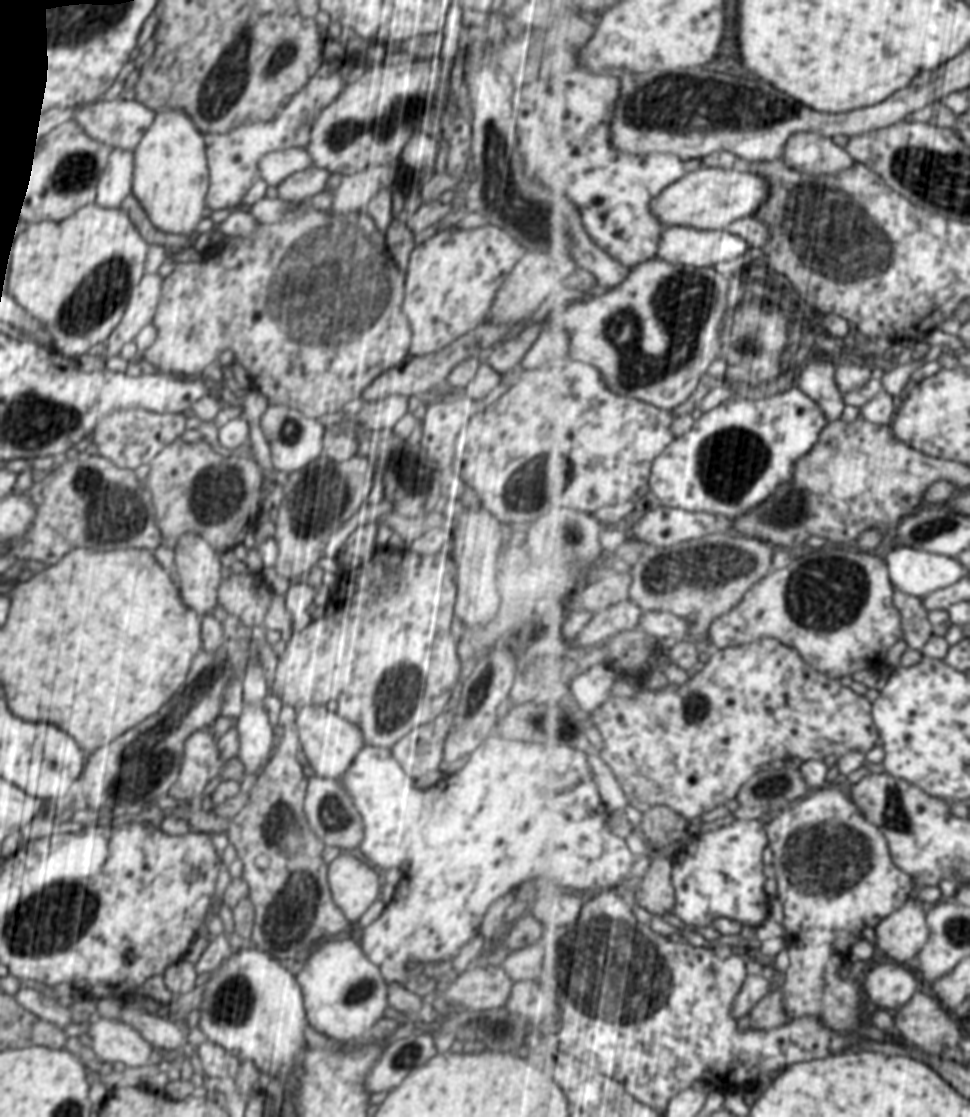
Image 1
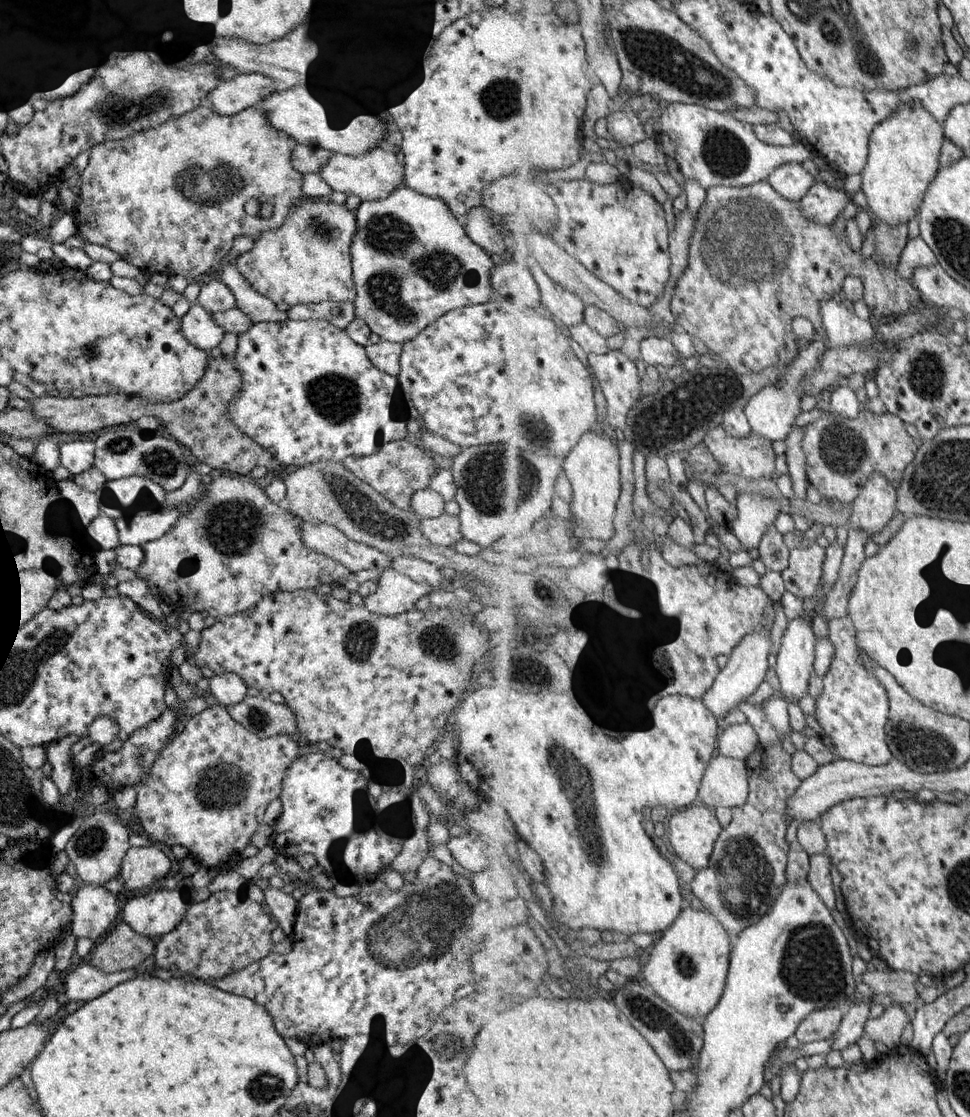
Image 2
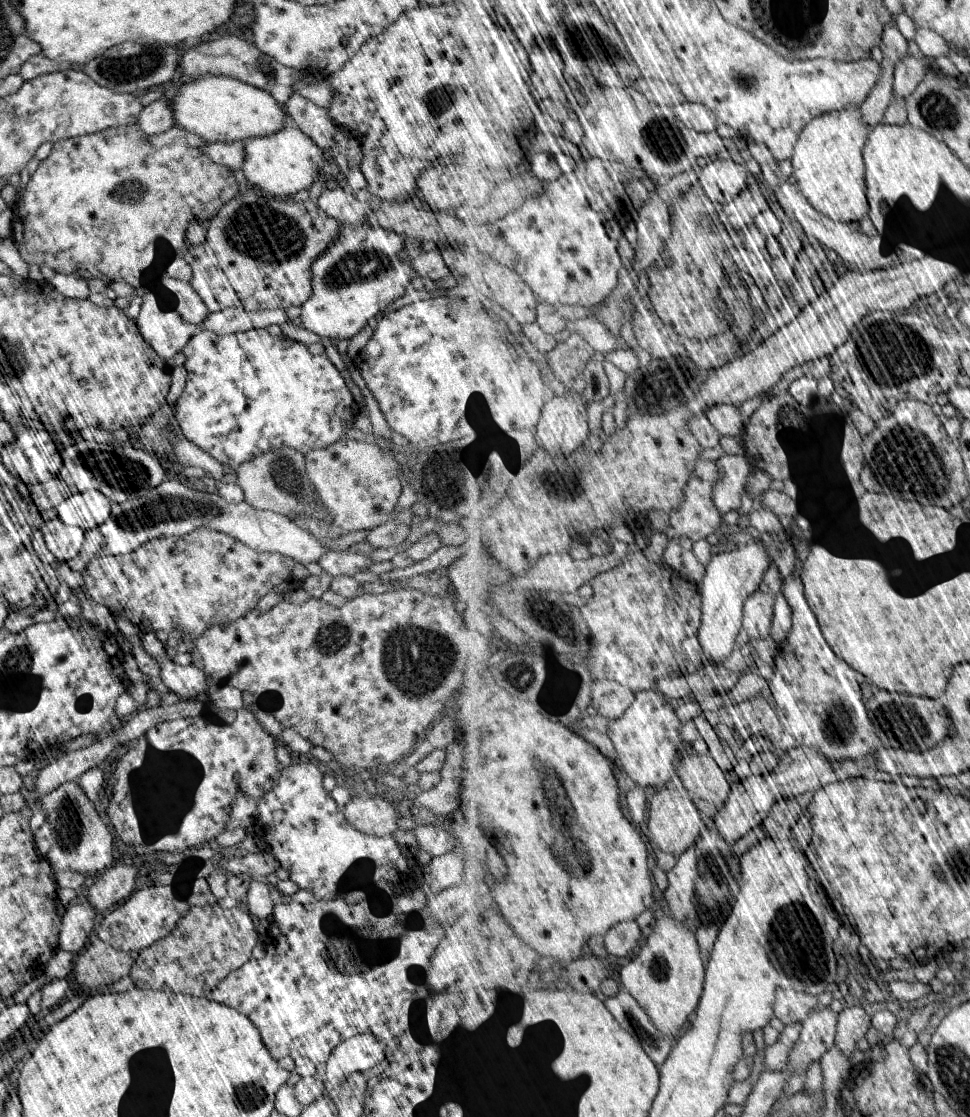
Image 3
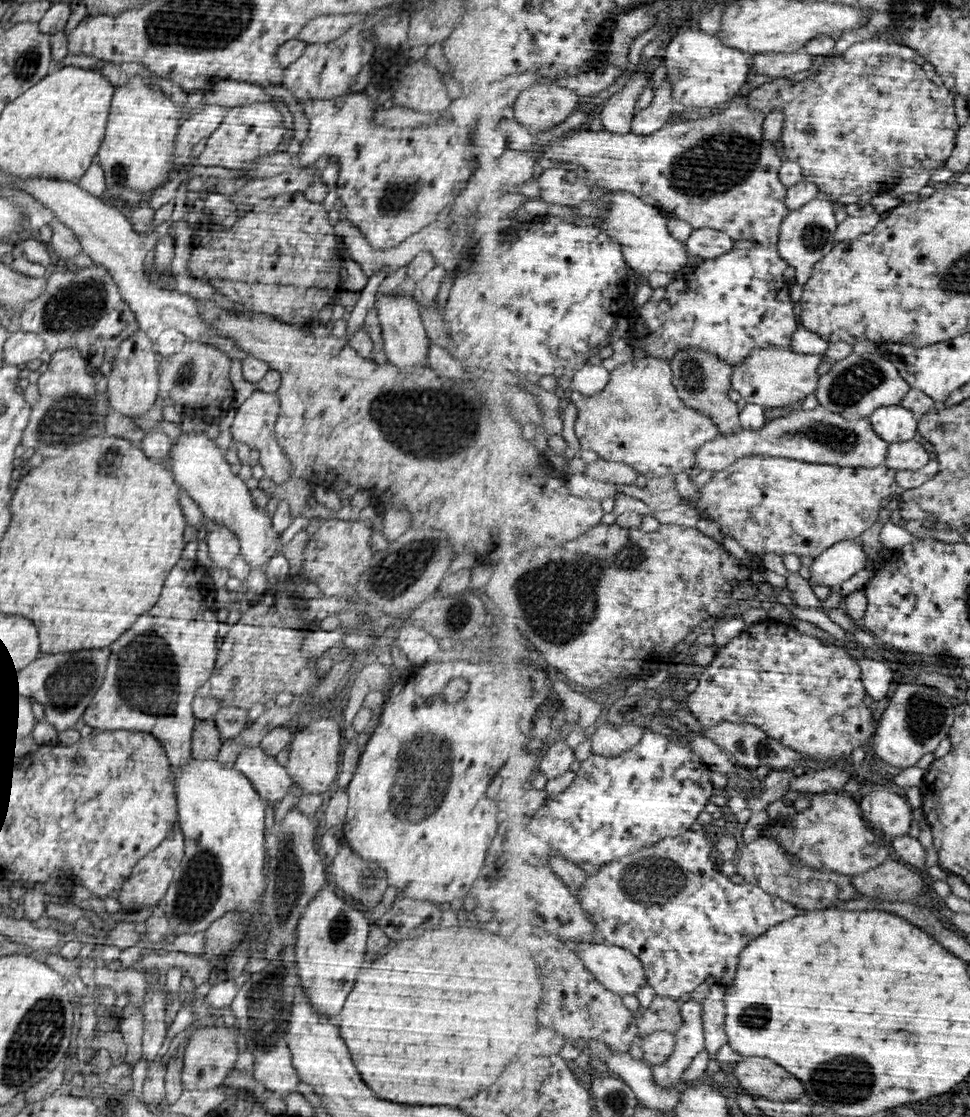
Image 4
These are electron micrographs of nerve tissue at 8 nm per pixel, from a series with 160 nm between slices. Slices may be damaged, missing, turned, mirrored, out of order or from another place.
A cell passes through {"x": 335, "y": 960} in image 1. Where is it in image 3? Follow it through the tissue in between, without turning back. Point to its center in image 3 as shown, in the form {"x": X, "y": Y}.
{"x": 668, "y": 975}

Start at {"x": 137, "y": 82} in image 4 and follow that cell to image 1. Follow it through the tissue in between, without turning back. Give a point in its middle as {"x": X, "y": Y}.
{"x": 168, "y": 177}

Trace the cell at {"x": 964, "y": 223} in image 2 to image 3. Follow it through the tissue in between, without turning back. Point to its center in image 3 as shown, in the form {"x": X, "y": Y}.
{"x": 922, "y": 197}

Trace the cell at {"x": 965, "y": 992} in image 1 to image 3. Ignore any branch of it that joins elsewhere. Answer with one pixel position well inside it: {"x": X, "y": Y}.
{"x": 76, "y": 924}

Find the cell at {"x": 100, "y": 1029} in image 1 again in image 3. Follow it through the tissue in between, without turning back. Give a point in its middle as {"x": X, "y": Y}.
{"x": 854, "y": 1022}

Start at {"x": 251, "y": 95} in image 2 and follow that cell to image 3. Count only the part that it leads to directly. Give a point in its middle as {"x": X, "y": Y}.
{"x": 157, "y": 117}

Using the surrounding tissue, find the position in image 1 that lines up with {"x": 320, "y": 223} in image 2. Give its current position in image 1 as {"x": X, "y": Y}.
{"x": 757, "y": 286}

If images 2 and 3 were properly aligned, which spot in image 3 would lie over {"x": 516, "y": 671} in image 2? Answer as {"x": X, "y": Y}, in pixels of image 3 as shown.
{"x": 484, "y": 669}

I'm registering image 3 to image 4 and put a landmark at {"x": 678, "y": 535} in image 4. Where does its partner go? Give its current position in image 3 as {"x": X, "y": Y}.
{"x": 298, "y": 607}

